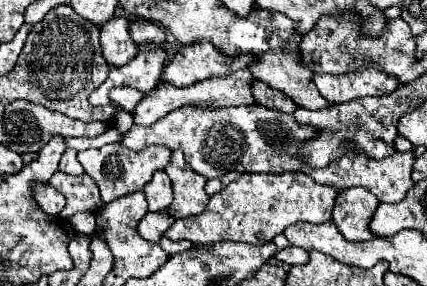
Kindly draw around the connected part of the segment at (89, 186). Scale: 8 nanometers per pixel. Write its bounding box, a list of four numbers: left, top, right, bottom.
[50,170,104,220]

